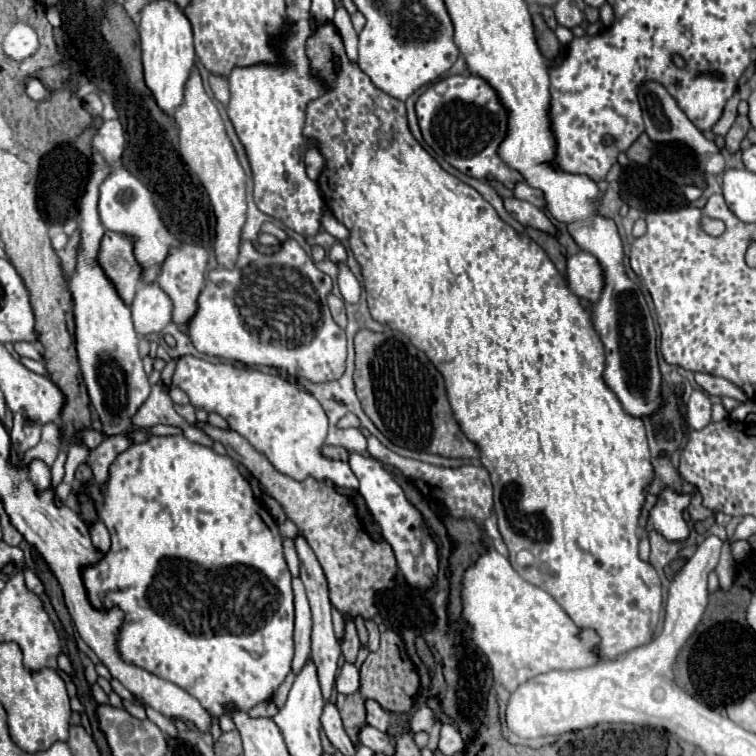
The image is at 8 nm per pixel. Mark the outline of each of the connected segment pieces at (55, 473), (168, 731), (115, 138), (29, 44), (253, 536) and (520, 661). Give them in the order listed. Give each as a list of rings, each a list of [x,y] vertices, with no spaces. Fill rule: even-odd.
[[[60,450],[60,452],[58,452],[58,458],[56,458],[54,466],[52,466],[52,486],[54,486],[54,488],[56,488],[56,486],[62,482],[62,478],[64,478],[64,462],[66,462],[66,452]]]
[[[146,708],[146,714],[148,714],[148,718],[150,718],[168,738],[178,738],[176,726],[174,726],[166,716],[162,716],[160,712],[156,712],[156,710],[152,710],[152,708]]]
[[[106,120],[98,128],[92,144],[106,158],[106,162],[110,162],[110,164],[120,162],[122,152],[124,152],[124,144],[126,144],[122,124],[118,120]]]
[[[12,16],[12,26],[6,32],[4,38],[4,52],[14,60],[24,60],[26,56],[34,54],[40,46],[40,34],[36,26],[30,26],[28,22],[14,22],[16,16]]]
[[[150,436],[146,442],[130,444],[124,452],[116,456],[116,460],[110,464],[108,482],[104,488],[100,488],[94,480],[90,480],[84,484],[84,494],[94,502],[98,518],[104,522],[104,526],[110,532],[112,546],[108,554],[104,554],[96,564],[88,564],[82,568],[82,582],[84,582],[88,602],[92,604],[92,608],[110,610],[118,606],[124,612],[124,622],[116,636],[116,650],[120,658],[128,664],[148,670],[150,674],[156,674],[158,678],[174,682],[182,690],[186,690],[190,696],[194,696],[202,704],[202,708],[214,718],[222,716],[224,708],[230,704],[240,712],[248,712],[256,704],[268,702],[274,696],[276,688],[288,676],[292,654],[294,654],[292,576],[288,572],[288,566],[282,554],[282,538],[278,534],[276,522],[264,510],[264,506],[254,498],[250,484],[240,476],[232,458],[216,454],[212,448],[190,442],[184,436]]]
[[[488,546],[488,552],[482,554],[482,556],[478,558],[478,562],[476,562],[472,568],[466,570],[464,584],[462,584],[462,602],[464,602],[464,612],[462,612],[462,614],[464,614],[466,622],[472,626],[472,632],[466,634],[466,636],[472,640],[472,644],[476,644],[476,648],[480,648],[480,650],[488,656],[488,662],[492,664],[494,680],[496,680],[500,686],[504,686],[508,692],[514,692],[518,686],[522,686],[526,680],[530,680],[530,678],[534,678],[534,676],[538,676],[538,674],[546,674],[546,672],[550,672],[550,670],[576,670],[576,668],[588,668],[588,666],[594,666],[594,664],[598,664],[598,662],[604,660],[604,656],[598,652],[598,646],[600,646],[600,636],[598,636],[598,632],[592,630],[592,628],[580,628],[580,626],[576,626],[576,624],[572,622],[572,618],[560,608],[560,604],[558,604],[550,594],[546,594],[542,588],[538,588],[538,586],[526,582],[526,580],[512,568],[512,564],[508,562],[508,558],[500,556],[492,546]]]

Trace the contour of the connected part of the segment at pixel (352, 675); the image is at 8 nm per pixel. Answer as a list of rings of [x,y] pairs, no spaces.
[[[344,664],[338,678],[336,678],[336,690],[342,694],[354,694],[360,690],[360,672],[352,664]]]

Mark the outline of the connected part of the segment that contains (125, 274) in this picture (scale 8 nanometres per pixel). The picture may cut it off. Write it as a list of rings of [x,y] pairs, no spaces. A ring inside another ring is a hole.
[[[106,232],[98,260],[102,262],[106,276],[118,286],[118,294],[122,294],[126,304],[130,304],[140,282],[140,266],[132,254],[132,242],[122,234]]]

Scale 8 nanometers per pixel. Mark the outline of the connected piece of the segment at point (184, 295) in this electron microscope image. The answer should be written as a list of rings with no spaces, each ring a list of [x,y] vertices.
[[[182,244],[180,248],[170,250],[166,262],[162,264],[160,276],[158,276],[158,284],[160,288],[170,296],[172,300],[172,320],[178,326],[180,332],[188,332],[188,322],[194,318],[196,310],[198,310],[198,296],[204,288],[204,270],[206,270],[206,262],[208,262],[208,250],[202,246],[186,246]]]

